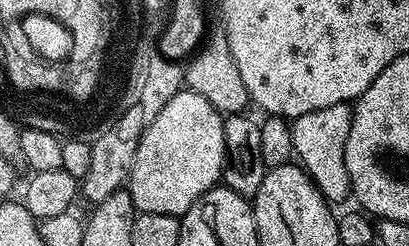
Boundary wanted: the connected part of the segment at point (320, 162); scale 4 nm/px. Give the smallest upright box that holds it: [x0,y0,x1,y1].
[290,104,354,206]

